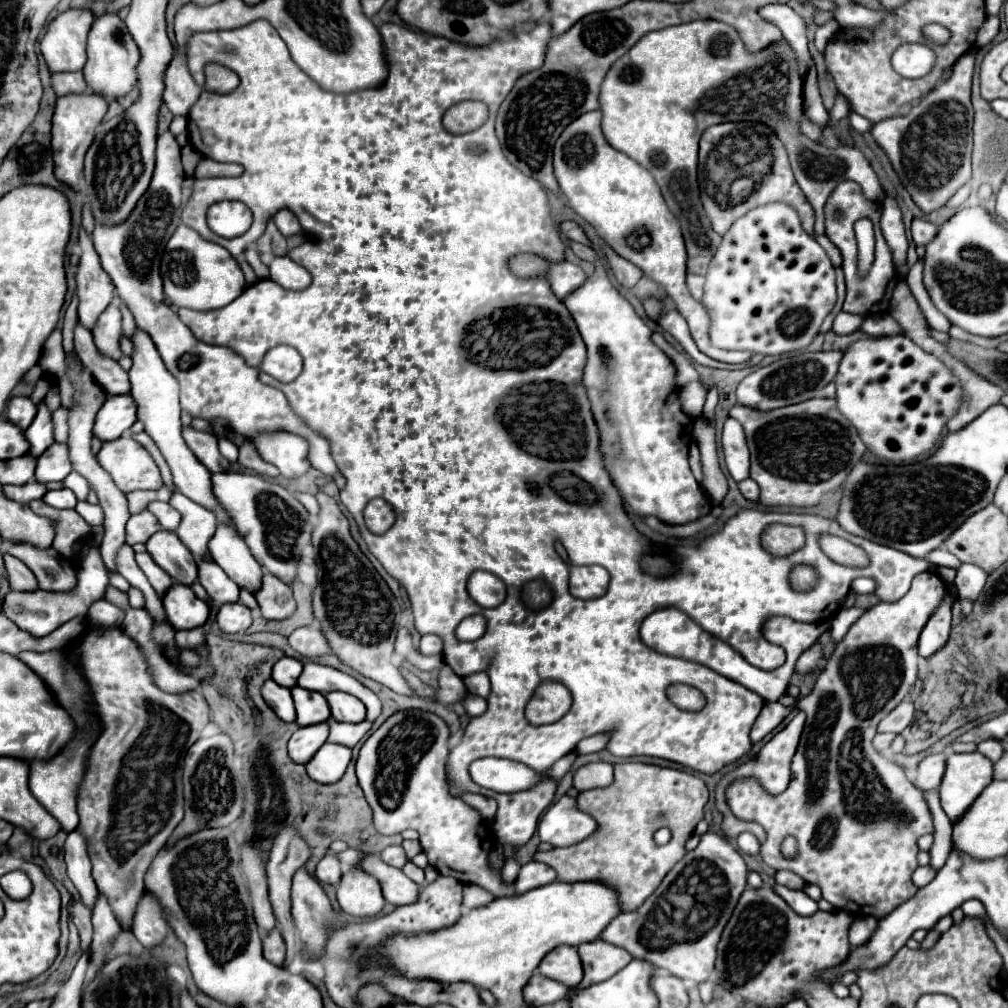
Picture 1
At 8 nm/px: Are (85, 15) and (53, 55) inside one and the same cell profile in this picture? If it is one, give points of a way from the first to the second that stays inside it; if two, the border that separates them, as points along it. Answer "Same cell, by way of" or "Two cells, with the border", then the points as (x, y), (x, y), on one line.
Same cell, by way of (63, 30)

